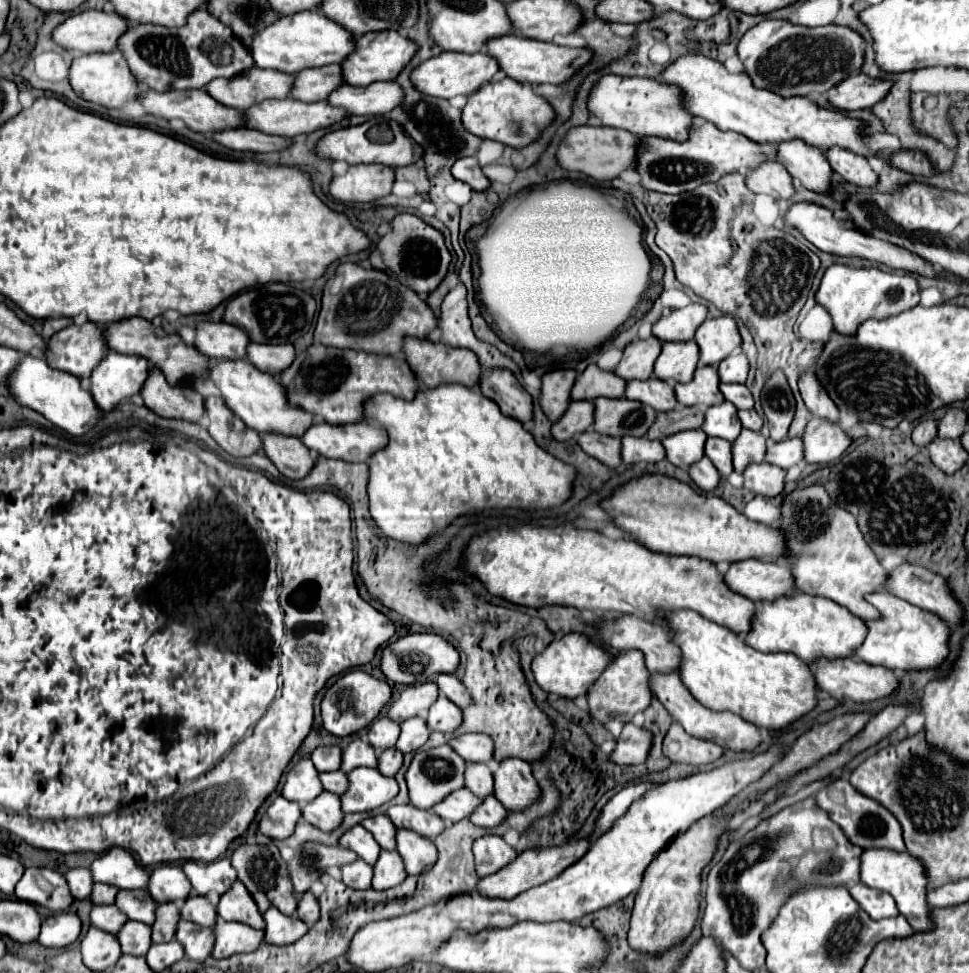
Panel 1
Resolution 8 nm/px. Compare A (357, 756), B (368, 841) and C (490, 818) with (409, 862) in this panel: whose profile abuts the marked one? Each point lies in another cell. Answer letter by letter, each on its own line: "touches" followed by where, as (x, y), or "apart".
A: apart
B: apart
C: apart

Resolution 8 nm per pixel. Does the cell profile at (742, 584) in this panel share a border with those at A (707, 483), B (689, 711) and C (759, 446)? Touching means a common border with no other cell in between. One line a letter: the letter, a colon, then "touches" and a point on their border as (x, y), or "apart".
A: apart
B: apart
C: apart

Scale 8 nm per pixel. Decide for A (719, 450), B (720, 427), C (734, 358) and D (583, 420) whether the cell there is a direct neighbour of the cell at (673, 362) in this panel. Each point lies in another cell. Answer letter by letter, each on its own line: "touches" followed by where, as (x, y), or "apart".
A: apart
B: apart
C: apart
D: apart

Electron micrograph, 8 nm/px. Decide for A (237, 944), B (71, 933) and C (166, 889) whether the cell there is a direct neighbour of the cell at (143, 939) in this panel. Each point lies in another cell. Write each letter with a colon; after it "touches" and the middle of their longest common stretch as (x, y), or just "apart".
A: apart
B: apart
C: apart

